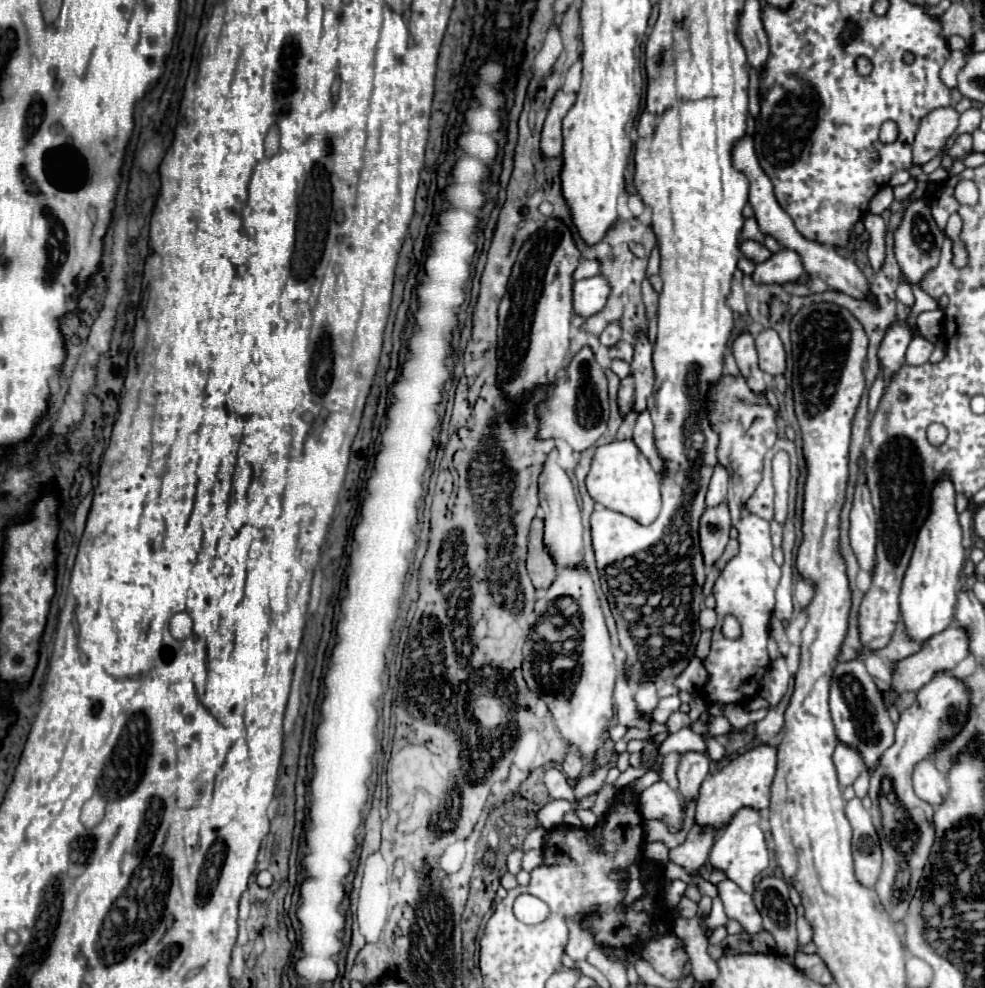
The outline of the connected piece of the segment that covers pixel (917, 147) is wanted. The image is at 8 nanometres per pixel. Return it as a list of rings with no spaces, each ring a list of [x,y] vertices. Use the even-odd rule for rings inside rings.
[[[940,107],[930,111],[920,123],[914,141],[914,165],[924,165],[938,155],[944,143],[956,133],[960,113],[950,107]]]

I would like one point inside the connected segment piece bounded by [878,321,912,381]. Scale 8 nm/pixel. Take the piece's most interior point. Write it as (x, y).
(891, 354)

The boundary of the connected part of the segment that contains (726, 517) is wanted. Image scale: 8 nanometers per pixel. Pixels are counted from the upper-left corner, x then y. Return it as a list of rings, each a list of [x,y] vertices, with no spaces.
[[[726,503],[714,509],[706,509],[702,513],[698,535],[700,535],[700,551],[702,551],[706,567],[712,567],[720,559],[728,543],[730,527],[732,525],[730,525],[730,513]]]

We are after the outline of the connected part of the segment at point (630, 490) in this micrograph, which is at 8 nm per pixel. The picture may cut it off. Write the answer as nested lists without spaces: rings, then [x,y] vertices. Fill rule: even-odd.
[[[612,441],[608,445],[598,447],[586,477],[586,489],[596,503],[622,515],[628,515],[642,525],[652,523],[658,517],[662,505],[660,479],[650,467],[648,459],[634,445],[634,441]]]

